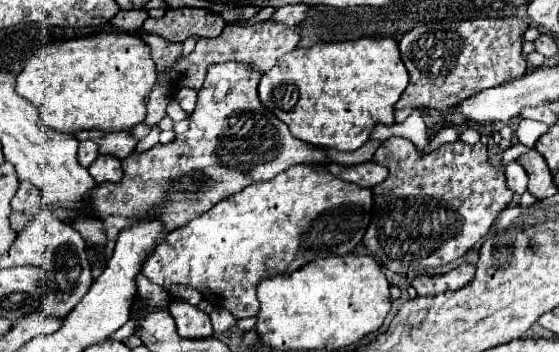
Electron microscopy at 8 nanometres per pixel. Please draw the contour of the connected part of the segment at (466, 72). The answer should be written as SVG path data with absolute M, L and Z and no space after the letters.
M506 17L430 23L408 31L400 41L400 53L410 73L410 85L396 103L396 121L402 123L416 107L434 107L444 111L482 89L498 87L522 77L528 63L522 55L520 35L526 29L526 21Z

